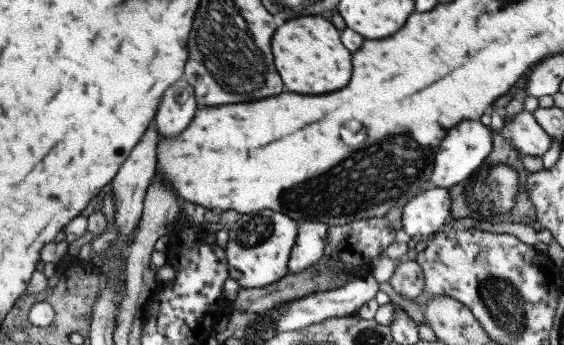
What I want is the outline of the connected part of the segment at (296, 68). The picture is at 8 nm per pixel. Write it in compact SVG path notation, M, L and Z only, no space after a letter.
M302 17L284 23L272 39L274 63L284 85L302 95L318 95L342 89L350 81L350 51L342 45L338 29L322 17Z

